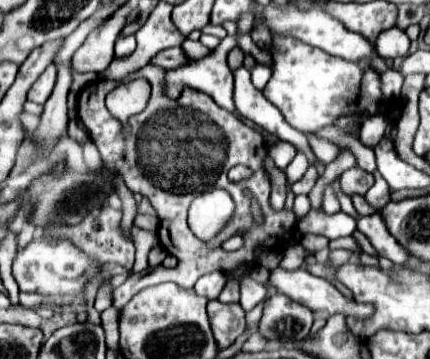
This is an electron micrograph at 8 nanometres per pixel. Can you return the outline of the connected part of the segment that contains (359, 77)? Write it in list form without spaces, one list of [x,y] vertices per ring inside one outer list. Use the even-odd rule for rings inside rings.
[[[273,34],[273,42],[271,42],[271,80],[267,82],[265,90],[261,92],[273,106],[277,106],[283,114],[283,118],[299,132],[309,134],[309,132],[317,132],[319,128],[329,126],[331,122],[335,122],[335,118],[341,118],[343,114],[379,114],[385,106],[383,94],[381,94],[381,78],[379,74],[373,70],[371,62],[347,62],[339,56],[331,56],[325,54],[319,48],[313,48],[305,42],[299,42],[291,36],[283,36],[283,34]]]

